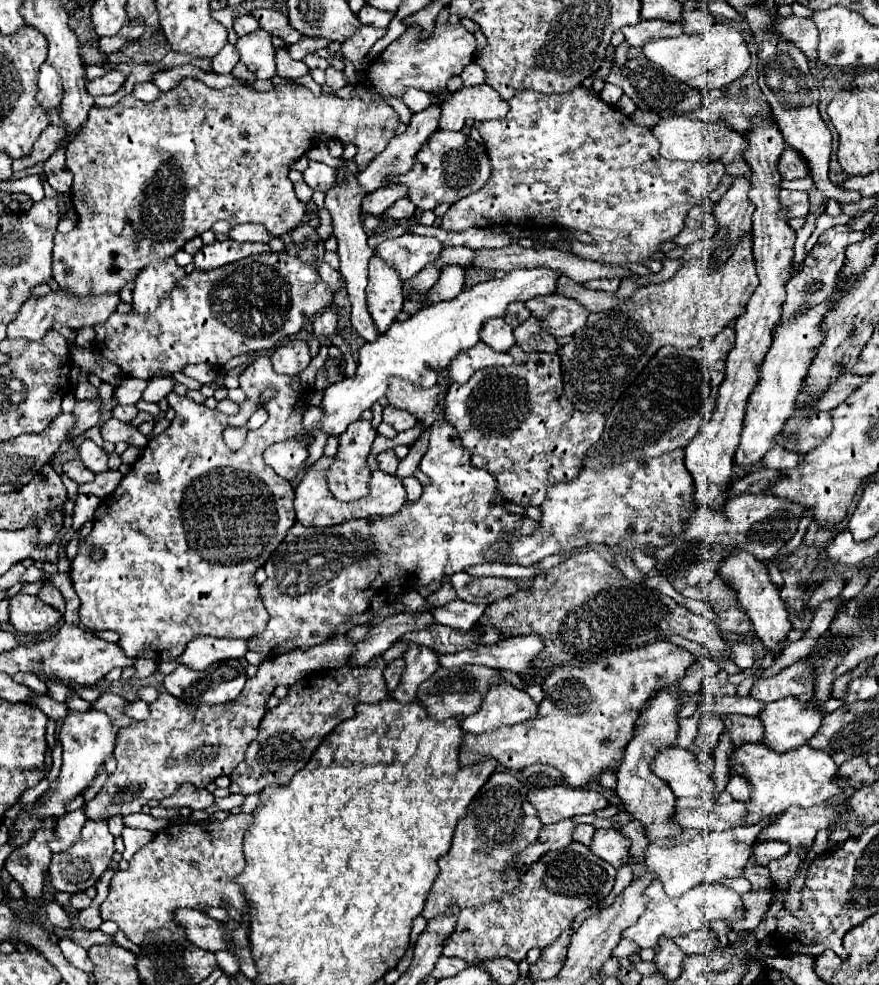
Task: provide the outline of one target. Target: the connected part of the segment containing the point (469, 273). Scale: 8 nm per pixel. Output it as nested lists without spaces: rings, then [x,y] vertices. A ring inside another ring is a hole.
[[[475,268],[467,270],[465,274],[466,281],[463,286],[463,290],[469,290],[469,288],[472,288],[479,282],[492,280],[494,278],[493,274],[487,274]]]

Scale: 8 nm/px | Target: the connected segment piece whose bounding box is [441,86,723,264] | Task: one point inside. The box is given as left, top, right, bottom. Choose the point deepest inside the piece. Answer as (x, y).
(571, 160)

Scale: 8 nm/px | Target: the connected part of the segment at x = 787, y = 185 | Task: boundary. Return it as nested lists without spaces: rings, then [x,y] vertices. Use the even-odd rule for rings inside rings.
[[[810,177],[792,181],[783,180],[781,182],[780,187],[782,189],[801,190],[801,191],[815,190],[814,182],[811,180]]]

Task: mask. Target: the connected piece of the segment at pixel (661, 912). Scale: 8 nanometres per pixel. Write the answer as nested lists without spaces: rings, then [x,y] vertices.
[[[651,882],[649,888],[645,888],[643,892],[649,902],[645,906],[645,912],[639,916],[639,920],[623,930],[623,938],[629,938],[633,940],[639,948],[655,948],[659,938],[675,938],[675,936],[681,936],[681,934],[687,934],[687,932],[693,932],[693,930],[703,930],[705,926],[717,922],[717,920],[725,920],[729,922],[731,926],[739,922],[739,918],[735,916],[735,908],[741,906],[741,896],[727,888],[727,886],[721,886],[721,884],[699,884],[695,888],[691,888],[689,892],[685,892],[683,896],[671,900],[659,882]]]

